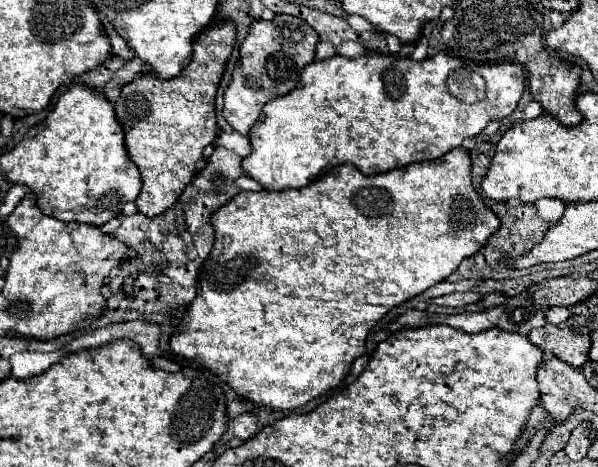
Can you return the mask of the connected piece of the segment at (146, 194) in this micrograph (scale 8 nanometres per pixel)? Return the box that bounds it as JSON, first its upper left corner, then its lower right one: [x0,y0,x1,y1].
[114,21,236,217]

